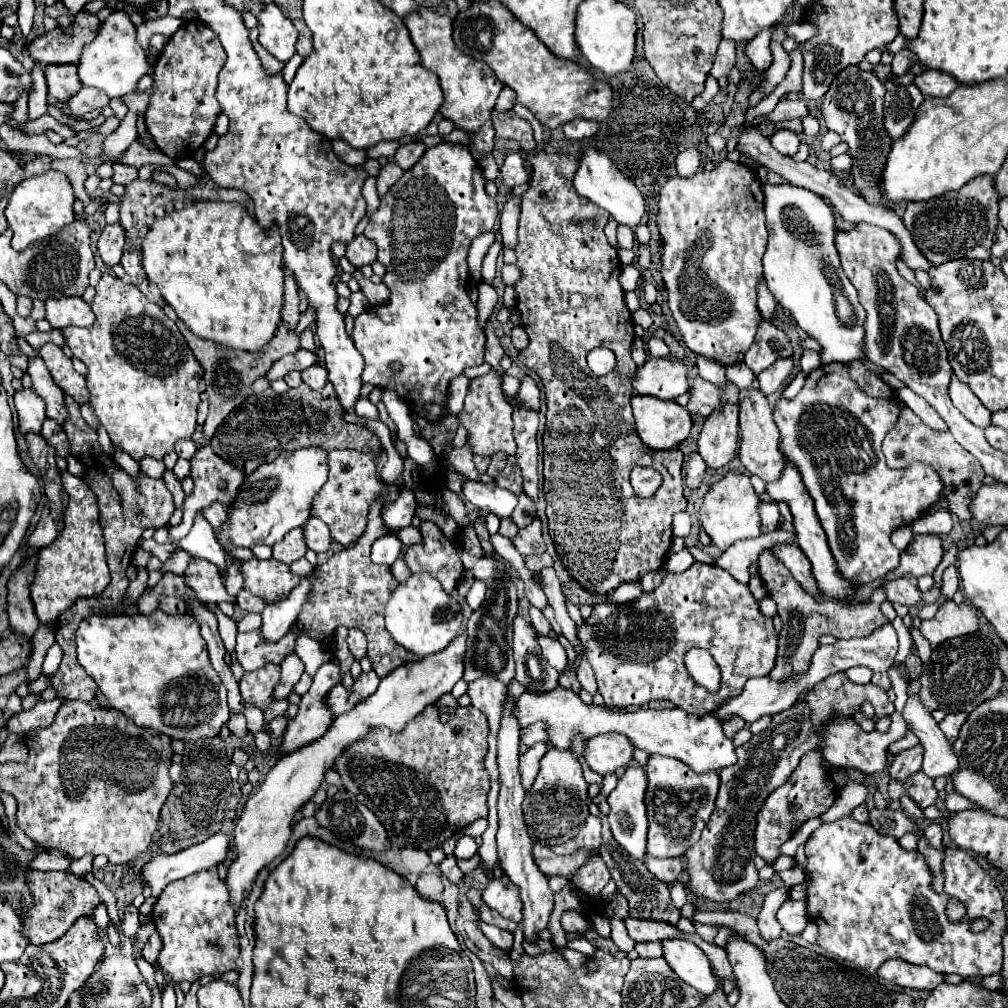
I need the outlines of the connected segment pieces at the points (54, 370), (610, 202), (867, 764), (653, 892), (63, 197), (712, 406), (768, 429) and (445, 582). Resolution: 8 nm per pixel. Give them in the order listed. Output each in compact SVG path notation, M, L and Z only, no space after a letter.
M46 343L38 353L44 359L52 379L56 381L56 385L62 391L66 391L78 405L88 403L90 393L88 393L86 381L84 381L84 377L80 373L74 371L72 361L62 353L62 349L58 345L54 345L54 343Z
M586 149L586 153L582 155L580 167L574 175L574 187L582 197L588 197L592 203L606 209L612 215L612 219L616 219L620 225L626 225L630 229L634 229L646 215L646 203L638 187L630 179L626 179L604 153L596 149L594 151Z
M895 711L891 715L891 726L888 733L866 733L858 727L854 719L834 719L826 729L824 729L824 743L822 743L822 755L824 759L834 765L834 767L856 767L868 775L880 773L886 767L888 761L888 745L904 737L907 733L907 724L901 712Z
M602 821L600 855L602 855L604 863L608 865L608 869L612 873L612 881L616 883L616 891L622 893L628 899L628 903L630 903L630 915L632 917L636 917L636 919L664 921L664 923L670 923L670 925L676 925L678 923L680 909L676 909L672 905L668 885L662 883L660 879L654 879L654 875L650 875L650 871L644 867L644 863L640 859L634 859L632 855L626 855L626 851L622 851L622 847L612 839L608 821Z
M50 169L48 173L24 179L20 185L16 185L6 207L6 219L8 219L10 229L14 231L12 247L16 251L22 251L26 249L26 245L38 239L56 235L62 227L70 225L74 221L74 211L72 211L74 201L76 201L74 189L64 173Z
M696 377L688 393L690 393L690 403L686 409L690 411L690 415L700 415L700 417L708 417L726 403L734 405L740 403L740 389L730 381L726 383L724 389L720 389L714 387L714 383L706 383L702 377Z
M748 389L744 393L746 397L740 403L740 433L742 433L742 441L740 441L740 449L738 449L738 457L742 461L742 465L754 467L754 475L758 475L764 481L774 481L780 477L780 471L784 467L784 455L778 449L778 427L772 419L772 407L768 403L768 399L758 391L758 389Z
M422 521L422 543L404 551L404 563L412 573L434 575L446 593L456 589L456 583L464 571L458 559L458 549L442 535L442 529L434 521Z

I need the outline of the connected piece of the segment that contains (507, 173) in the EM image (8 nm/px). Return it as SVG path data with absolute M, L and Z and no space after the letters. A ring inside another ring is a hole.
M510 153L504 161L504 165L500 167L500 175L504 179L504 185L506 187L516 187L520 183L524 183L528 179L528 173L524 169L524 161L518 153Z

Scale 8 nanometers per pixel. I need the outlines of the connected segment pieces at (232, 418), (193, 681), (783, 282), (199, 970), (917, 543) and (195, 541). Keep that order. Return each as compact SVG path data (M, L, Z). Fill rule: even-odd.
M304 383L286 393L274 393L266 389L258 395L250 395L242 405L238 405L212 435L212 449L218 457L226 459L234 467L250 475L262 463L276 459L284 451L304 449L304 447L324 447L324 449L374 449L382 447L378 437L370 433L364 425L352 425L342 419L342 405L336 399L332 383L322 391L314 391Z
M162 609L150 615L90 615L84 619L76 631L78 643L78 661L88 675L94 677L98 689L108 699L110 707L122 711L136 725L154 729L172 739L182 739L186 743L216 737L220 727L228 723L230 709L226 703L226 687L218 679L218 673L212 669L206 641L200 635L198 621L188 613L168 615Z
M764 185L764 209L768 247L762 257L764 279L776 301L790 311L796 325L820 343L820 363L852 363L866 361L864 321L866 311L858 301L854 285L842 271L838 251L834 247L836 223L826 201L808 189L796 185ZM836 293L846 295L852 307L852 323L842 323L836 315Z
M216 869L198 871L186 879L170 883L158 897L152 911L154 925L164 941L158 963L170 973L172 983L196 981L200 975L220 977L236 969L240 955L240 937L236 929L236 913L230 907L230 893Z
M914 535L910 547L902 551L900 567L894 573L880 579L878 583L886 583L902 575L904 577L932 575L938 563L942 561L942 555L944 555L944 549L942 549L942 541L938 535Z
M198 515L194 519L194 525L192 525L190 533L178 545L182 549L186 549L192 557L206 559L206 561L214 563L220 573L226 571L226 553L220 547L220 543L216 541L210 523L202 515Z

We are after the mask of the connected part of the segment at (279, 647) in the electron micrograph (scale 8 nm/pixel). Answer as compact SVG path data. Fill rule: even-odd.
M260 629L250 631L250 633L238 633L238 643L236 643L236 659L242 665L244 671L256 671L264 667L268 661L270 663L282 663L282 659L290 653L294 653L296 645L296 633L290 629L282 641L266 643L260 635Z

